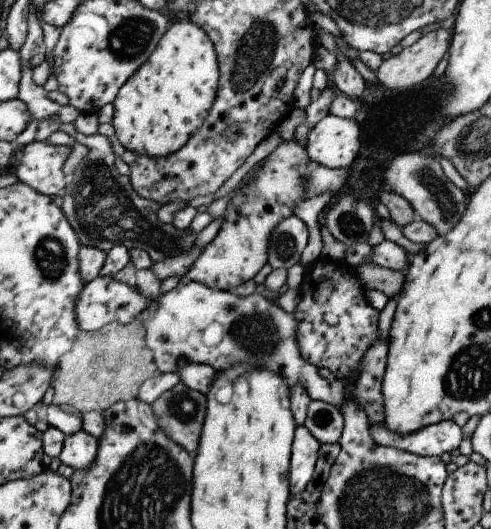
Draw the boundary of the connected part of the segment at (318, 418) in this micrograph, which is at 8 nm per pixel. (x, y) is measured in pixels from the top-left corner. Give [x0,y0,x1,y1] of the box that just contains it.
[303,400,344,444]

